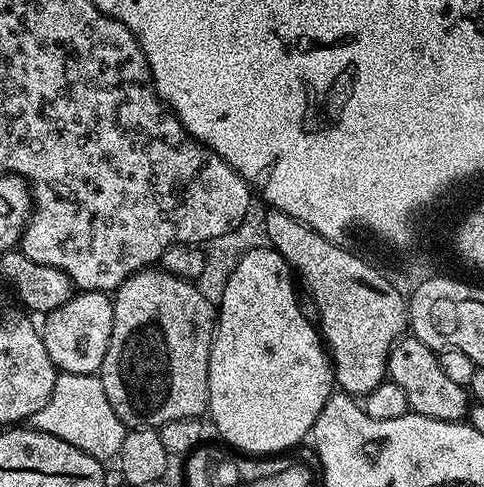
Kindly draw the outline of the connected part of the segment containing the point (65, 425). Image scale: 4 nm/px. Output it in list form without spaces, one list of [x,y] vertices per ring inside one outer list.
[[[58,372],[51,399],[47,399],[47,403],[35,411],[31,425],[47,435],[55,435],[55,439],[63,439],[63,443],[71,443],[71,447],[79,447],[79,451],[102,463],[109,463],[112,457],[114,460],[120,454],[127,432],[127,426],[111,408],[100,376],[91,373],[75,375]]]

